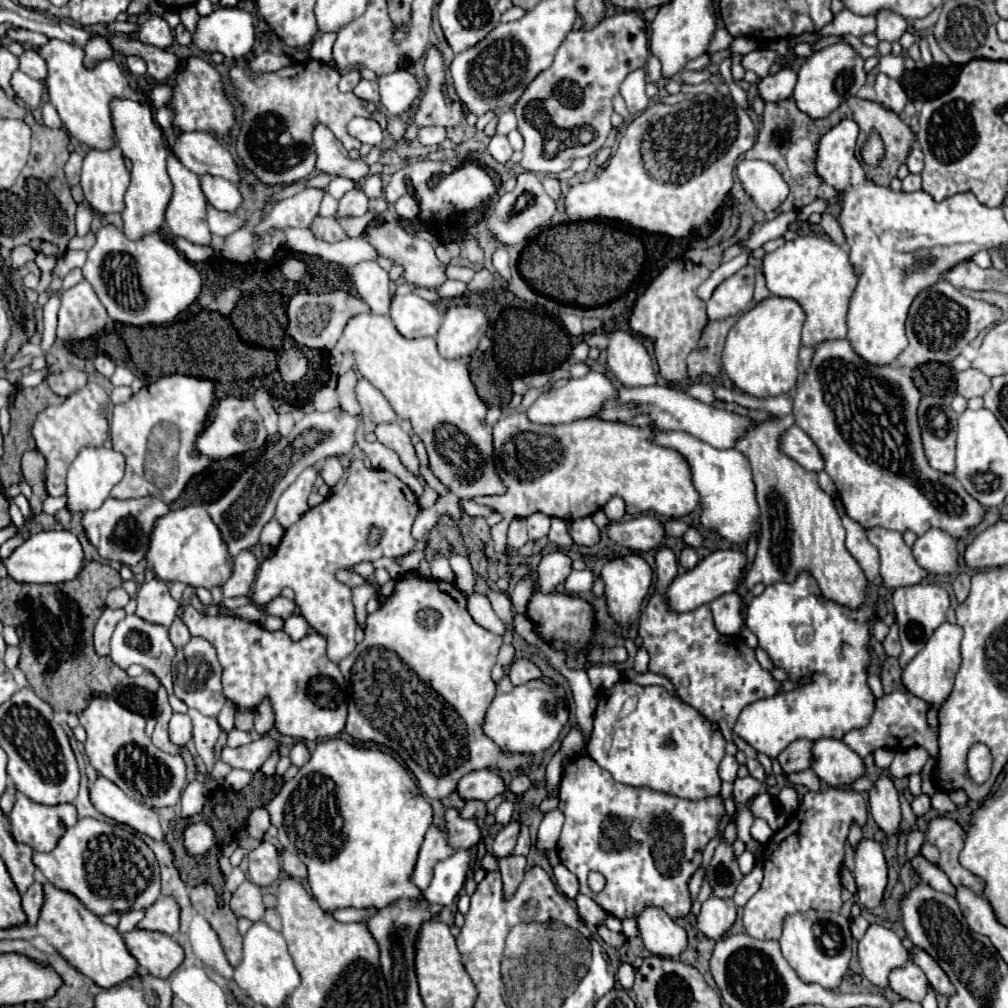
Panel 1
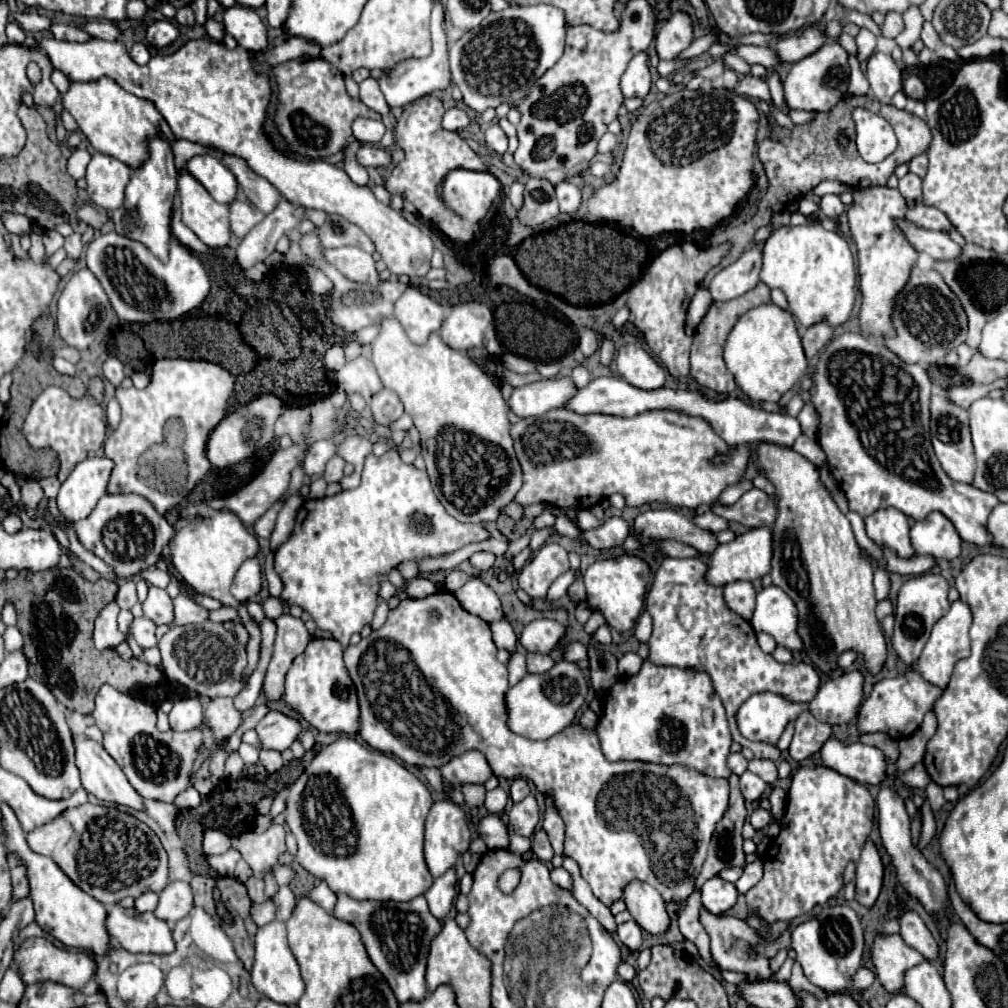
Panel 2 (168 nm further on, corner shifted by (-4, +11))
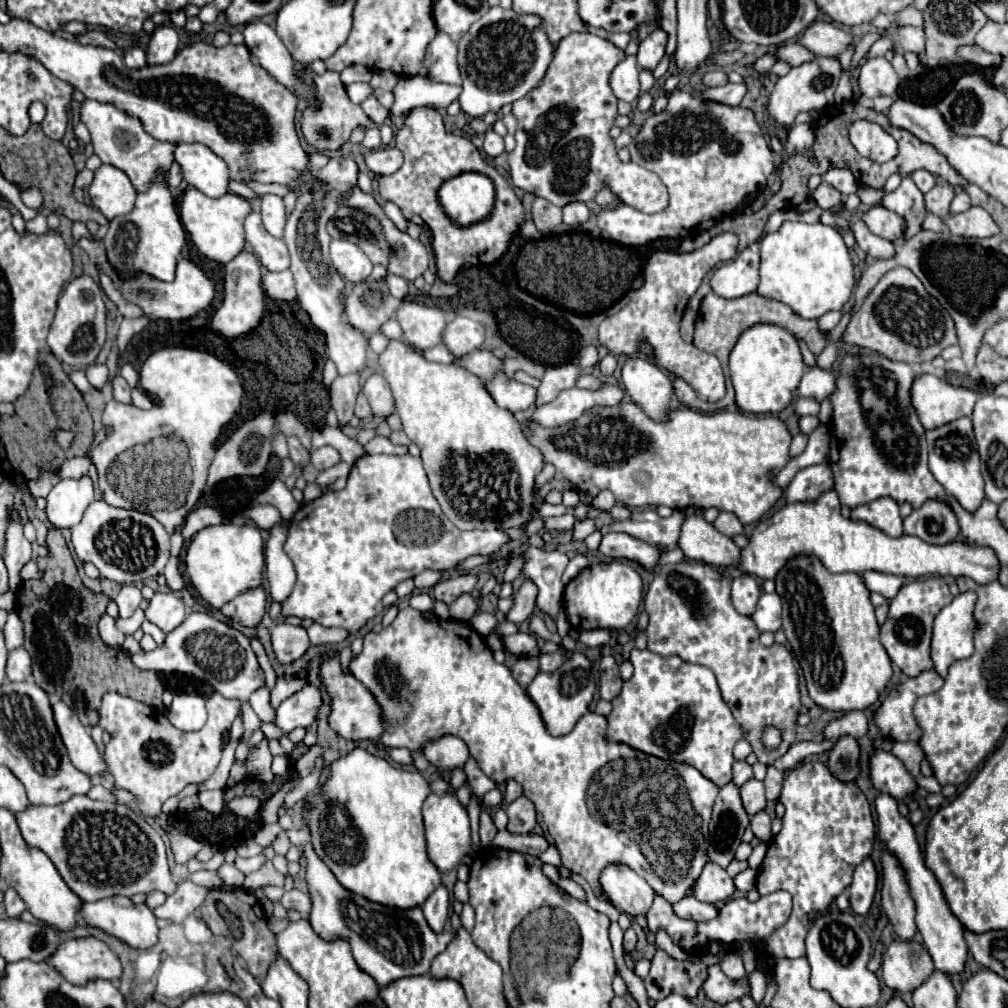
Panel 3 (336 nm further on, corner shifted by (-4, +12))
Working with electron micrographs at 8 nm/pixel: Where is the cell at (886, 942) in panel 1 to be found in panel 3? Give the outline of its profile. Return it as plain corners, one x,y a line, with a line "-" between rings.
916,940
892,942
884,954
882,978
888,988
914,992
934,974
934,962
928,950

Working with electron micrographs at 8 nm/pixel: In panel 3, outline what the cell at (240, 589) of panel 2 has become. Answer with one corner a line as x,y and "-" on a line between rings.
256,588
254,592
244,592
242,596
226,604
220,612
240,626
256,628
266,612
266,594
262,588

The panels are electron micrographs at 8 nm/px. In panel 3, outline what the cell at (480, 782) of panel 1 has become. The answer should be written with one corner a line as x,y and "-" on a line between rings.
442,736
438,740
430,740
422,748
424,758
434,764
438,770
452,770
464,766
470,752
468,746
456,736

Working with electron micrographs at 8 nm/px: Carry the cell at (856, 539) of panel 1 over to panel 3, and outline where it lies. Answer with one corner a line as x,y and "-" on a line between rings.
926,578
926,580
914,580
900,588
896,598
890,600
890,612
886,622
880,628
880,642
884,650
888,652
894,666
898,666
906,676
914,678
922,674
924,670
932,670
934,662
930,658
930,638
932,638
932,624
936,614
952,602
952,594
948,590
948,584
938,578

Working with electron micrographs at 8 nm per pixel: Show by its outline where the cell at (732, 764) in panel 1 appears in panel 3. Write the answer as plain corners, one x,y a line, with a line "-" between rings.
734,762
734,784
742,786
744,782
748,782
752,778
752,766
748,766
746,762

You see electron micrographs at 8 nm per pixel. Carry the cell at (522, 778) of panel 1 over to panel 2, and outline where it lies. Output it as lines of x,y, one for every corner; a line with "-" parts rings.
522,777
514,779
514,781
512,781
512,789
510,789
510,797
512,797
512,801
514,801
514,803
518,803
518,801
522,801
522,799
524,799
524,797
528,797
528,795
530,795
528,781
526,781
526,779
522,779

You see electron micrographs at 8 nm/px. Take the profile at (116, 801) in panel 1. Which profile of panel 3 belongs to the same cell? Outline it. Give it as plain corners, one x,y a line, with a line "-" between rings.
52,698
52,712
72,764
92,778
106,772
106,764
100,760
100,752
90,738
88,728
80,724
78,716
58,698

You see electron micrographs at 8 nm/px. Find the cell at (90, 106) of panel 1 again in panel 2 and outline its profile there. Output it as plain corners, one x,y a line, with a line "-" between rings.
100,77
88,83
70,81
68,91
62,95
62,103
64,103
64,109
76,119
80,131
88,137
90,145
96,151
116,157
118,161
130,167
138,167
138,161
146,157
148,141
160,133
158,127
160,127
162,115
158,113
154,103
124,91
110,77

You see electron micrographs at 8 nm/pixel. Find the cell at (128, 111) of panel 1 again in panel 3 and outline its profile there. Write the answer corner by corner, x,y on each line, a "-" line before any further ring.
158,180
148,192
138,194
134,210
110,222
102,244
108,256
108,264
122,280
134,278
138,274
148,274
156,280
172,282
178,256
186,244
186,232
178,212
174,210
174,198
166,184

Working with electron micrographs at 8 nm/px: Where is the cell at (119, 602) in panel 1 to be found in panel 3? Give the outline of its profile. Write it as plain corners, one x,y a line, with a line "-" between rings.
126,584
116,596
116,604
120,608
120,618
130,618
140,602
142,602
140,588
134,584

